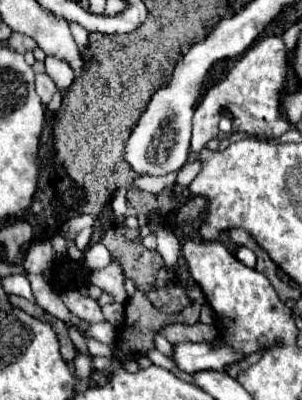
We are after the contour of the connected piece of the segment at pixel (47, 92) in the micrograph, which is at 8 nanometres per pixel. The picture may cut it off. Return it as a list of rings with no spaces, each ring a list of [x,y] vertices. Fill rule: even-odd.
[[[38,73],[36,75],[36,91],[38,91],[42,103],[46,105],[58,93],[58,87],[56,87],[56,83],[52,81],[52,77],[48,73]]]

